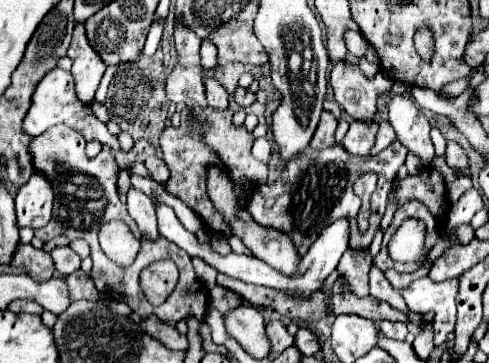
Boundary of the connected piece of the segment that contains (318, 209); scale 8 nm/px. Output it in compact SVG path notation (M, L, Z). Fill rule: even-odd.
M398 142L389 145L383 153L375 157L355 157L347 153L339 143L323 151L315 151L309 147L303 153L299 153L297 159L289 161L289 169L285 167L273 185L257 185L251 191L247 191L243 197L245 207L255 217L257 223L289 233L301 255L307 253L311 243L319 237L321 229L331 225L339 217L347 217L351 221L349 247L365 249L373 241L373 233L380 225L387 207L388 193L393 187L399 167L405 163L406 156L407 149ZM367 171L375 171L379 175L379 183L376 194L371 199L373 212L369 218L369 228L365 233L361 233L355 223L357 211L351 209L351 197L353 197L355 179Z

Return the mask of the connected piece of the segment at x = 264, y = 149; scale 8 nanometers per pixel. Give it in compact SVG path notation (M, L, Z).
M265 137L257 139L257 141L253 143L253 155L255 155L259 161L267 163L267 161L269 161L269 155L271 155L271 143L269 143Z

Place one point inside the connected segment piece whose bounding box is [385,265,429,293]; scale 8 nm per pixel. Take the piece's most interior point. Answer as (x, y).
(399, 281)

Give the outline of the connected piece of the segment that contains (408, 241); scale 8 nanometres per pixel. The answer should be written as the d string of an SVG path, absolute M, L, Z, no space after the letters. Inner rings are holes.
M405 219L389 241L389 257L397 263L427 263L427 229L421 219Z

